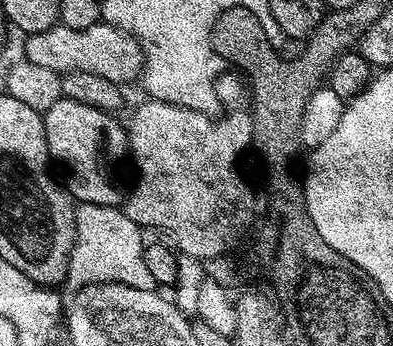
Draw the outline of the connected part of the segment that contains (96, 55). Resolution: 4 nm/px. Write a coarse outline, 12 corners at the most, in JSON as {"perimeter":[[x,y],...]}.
{"perimeter":[[61,22],[26,37],[26,63],[101,74],[128,86],[143,75],[130,32]]}

